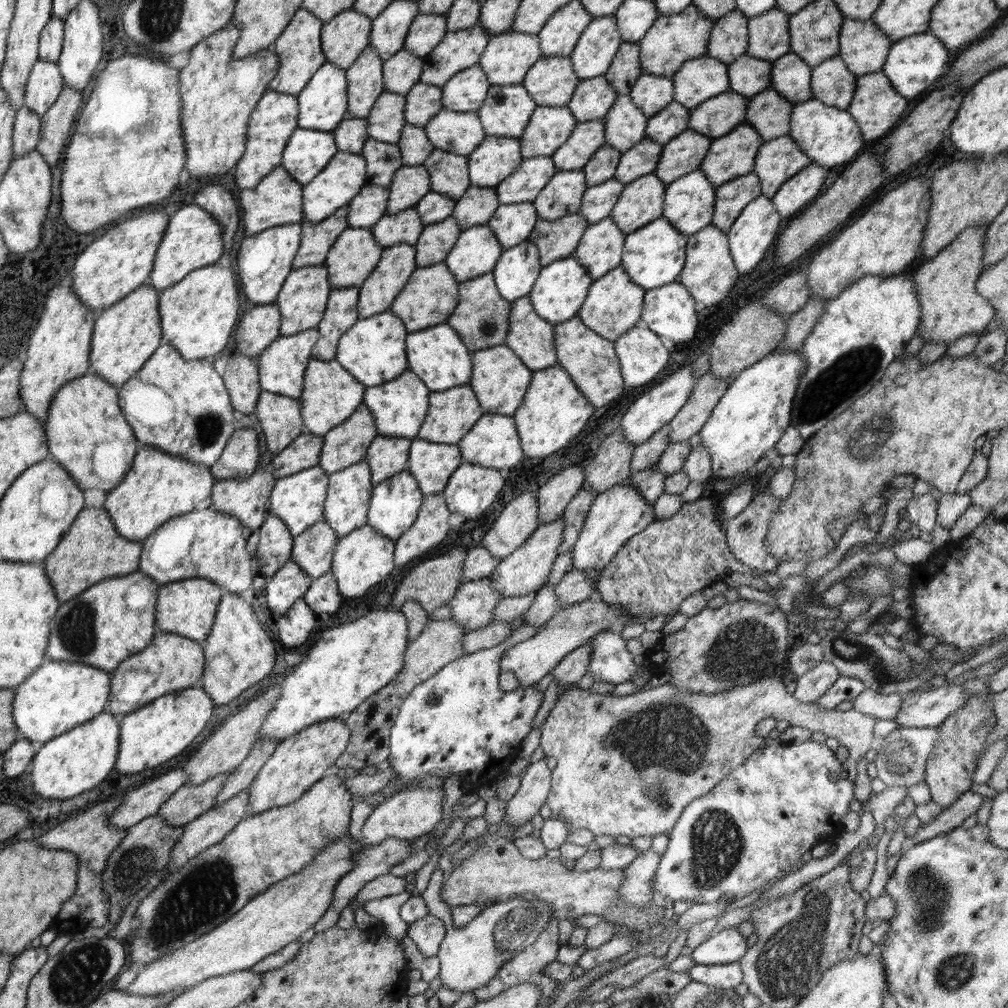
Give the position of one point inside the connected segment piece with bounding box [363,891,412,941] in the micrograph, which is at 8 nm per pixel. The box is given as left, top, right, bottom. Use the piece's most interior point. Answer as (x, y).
(386, 911)

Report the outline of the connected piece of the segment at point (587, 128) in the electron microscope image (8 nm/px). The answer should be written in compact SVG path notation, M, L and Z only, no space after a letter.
M601 119L577 122L568 140L552 153L558 171L582 169L592 155L605 144L605 128Z

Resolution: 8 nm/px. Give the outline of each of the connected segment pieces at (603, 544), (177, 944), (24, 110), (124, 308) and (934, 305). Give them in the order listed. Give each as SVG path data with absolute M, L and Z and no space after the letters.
M626 480L595 496L583 529L571 550L574 569L592 575L596 580L601 570L609 564L612 557L626 544L629 538L642 532L652 521L656 520L653 505L638 489Z
M338 775L323 777L290 806L280 806L243 819L221 842L209 846L198 856L194 856L182 868L178 868L170 878L160 881L148 895L140 900L134 913L131 937L125 941L128 948L128 962L138 965L138 971L147 964L162 958L169 952L182 949L202 934L226 922L247 902L268 887L286 879L292 874L300 874L304 866L322 854L324 847L334 840L346 836L350 827L354 807L353 796Z
M25 105L18 110L13 124L13 154L16 157L31 153L41 139L41 117Z
M150 282L127 294L120 302L104 309L96 318L89 354L90 372L115 387L124 385L142 369L146 360L161 346L162 321L156 290Z
M984 225L961 230L948 246L945 246L934 258L928 260L913 273L915 293L920 303L920 323L917 333L924 340L924 344L944 342L944 344L949 345L950 342L954 342L966 334L983 333L988 324L994 320L994 308L976 290L976 282L983 271L983 250L987 227Z

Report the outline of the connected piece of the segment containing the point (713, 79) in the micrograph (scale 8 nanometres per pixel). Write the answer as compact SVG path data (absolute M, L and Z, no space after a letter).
M706 54L686 61L671 78L675 102L694 109L730 88L728 64Z

